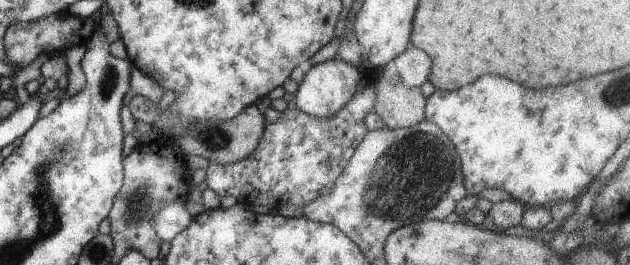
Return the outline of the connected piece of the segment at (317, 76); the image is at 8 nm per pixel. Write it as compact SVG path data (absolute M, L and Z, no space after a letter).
M339 58L313 64L309 70L305 71L305 78L303 78L303 82L299 83L299 90L295 92L294 100L298 110L313 118L331 118L331 116L339 114L360 87L361 78L358 68Z

